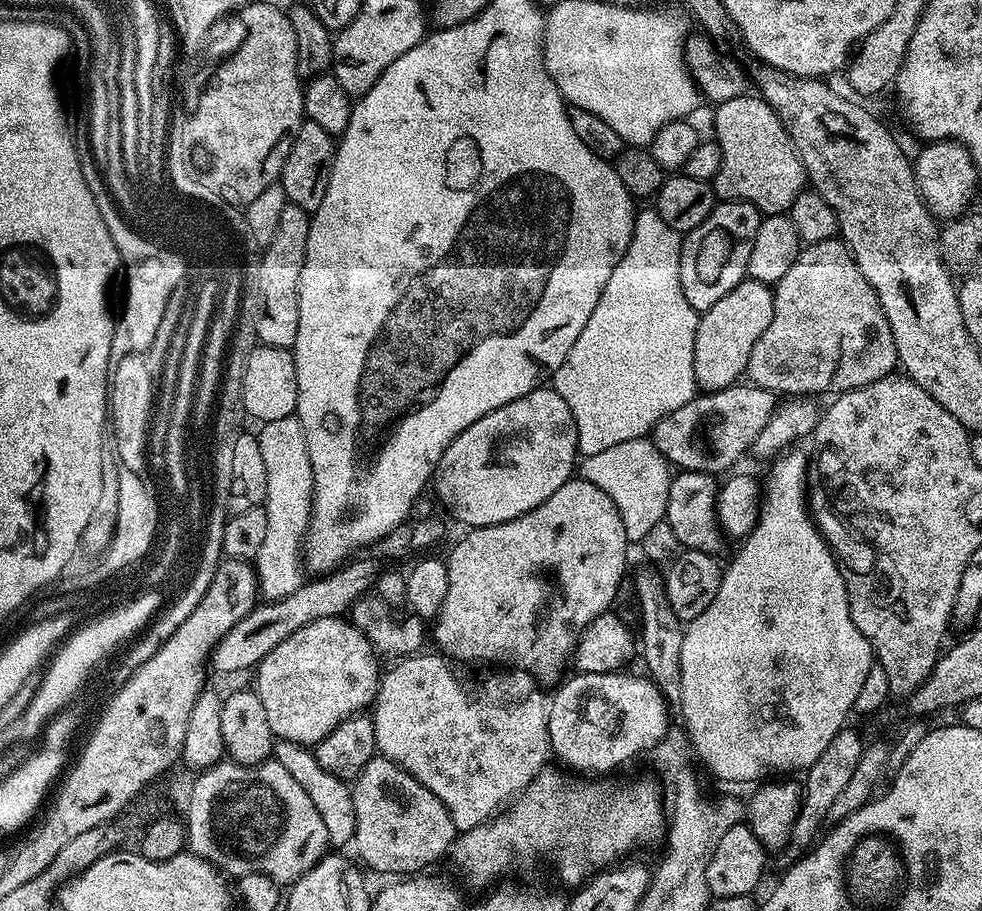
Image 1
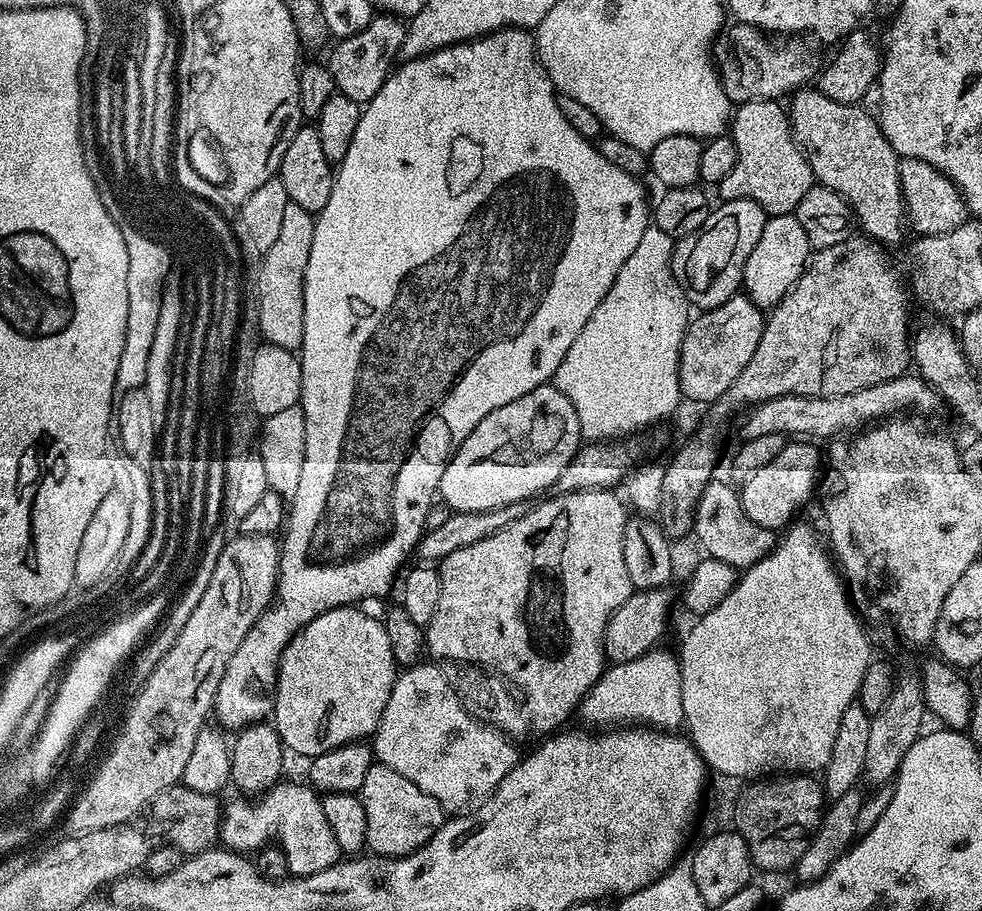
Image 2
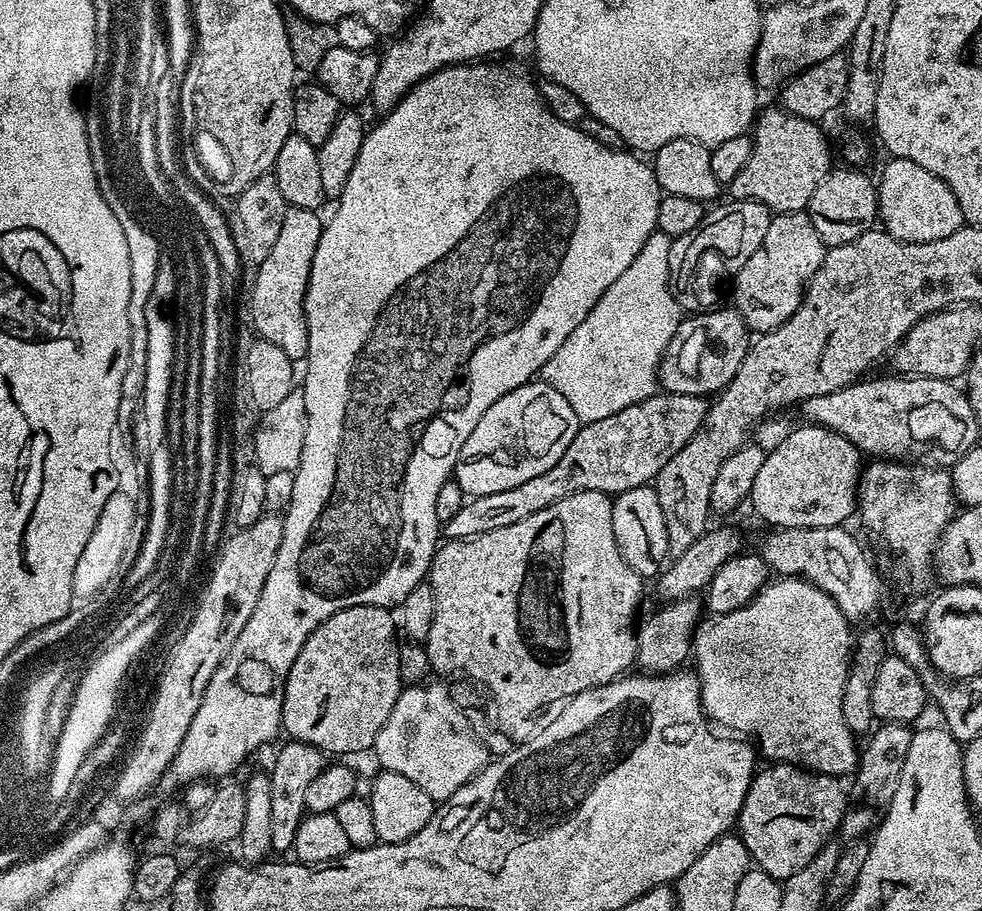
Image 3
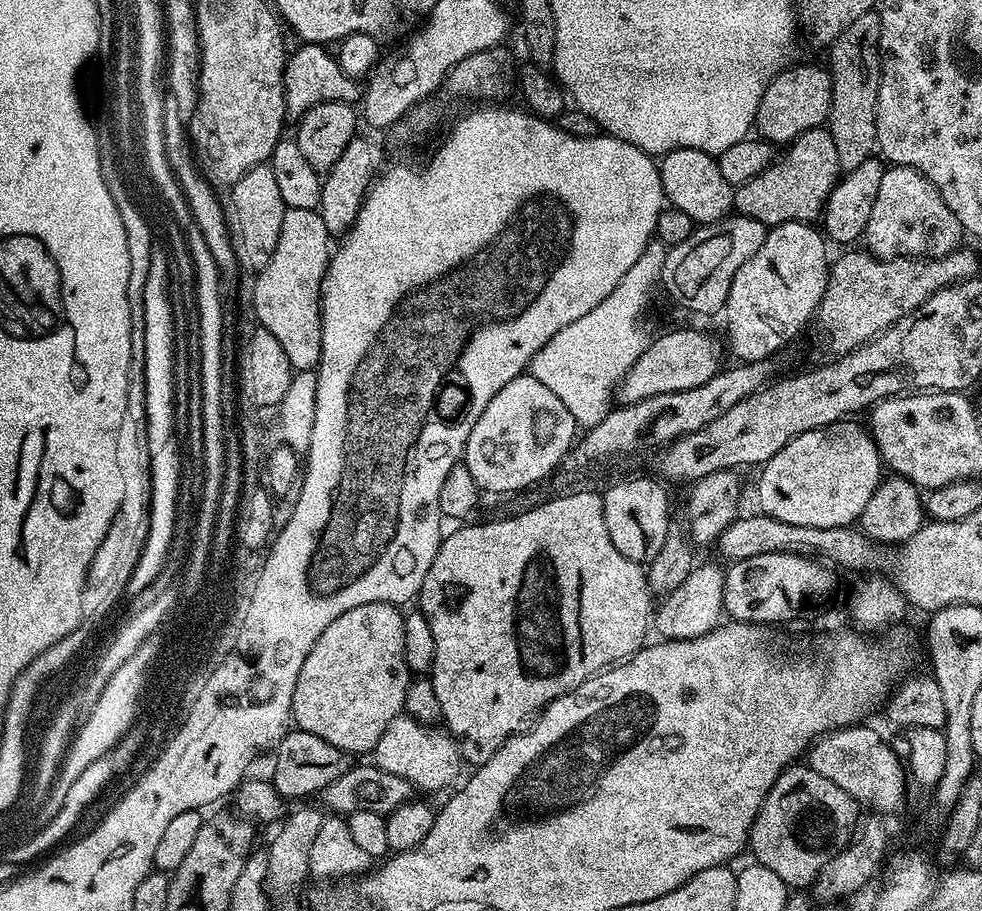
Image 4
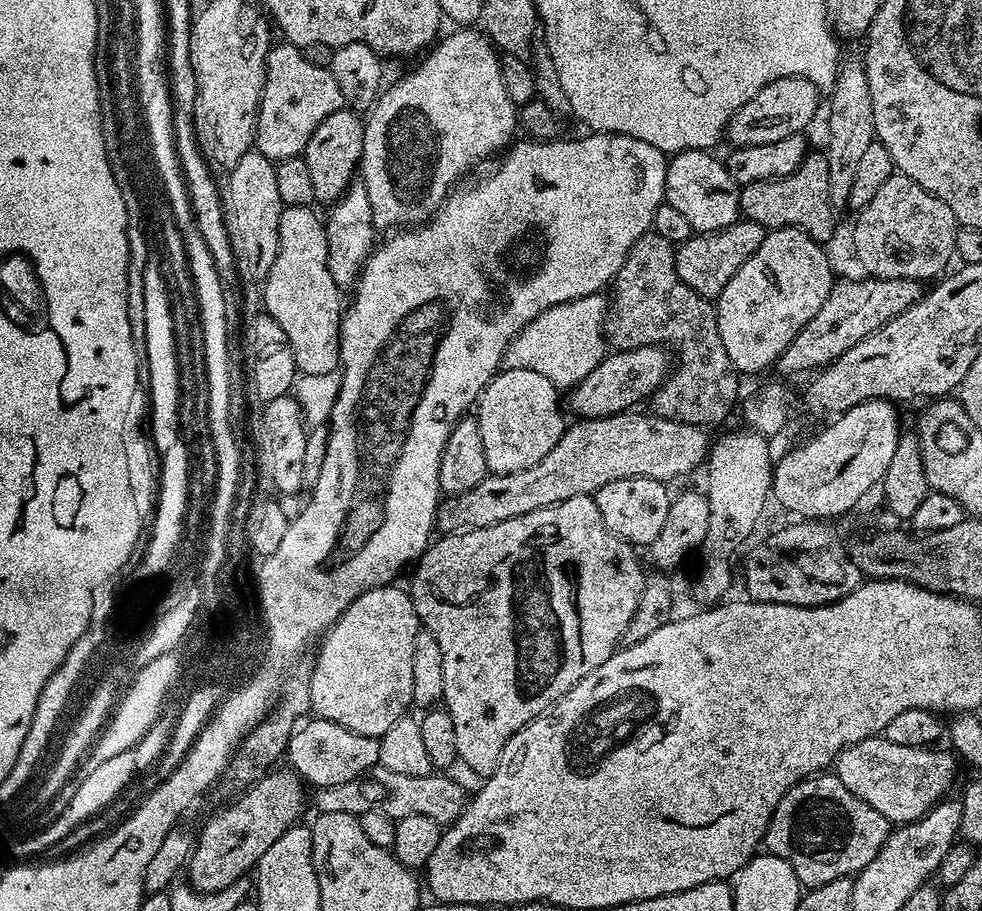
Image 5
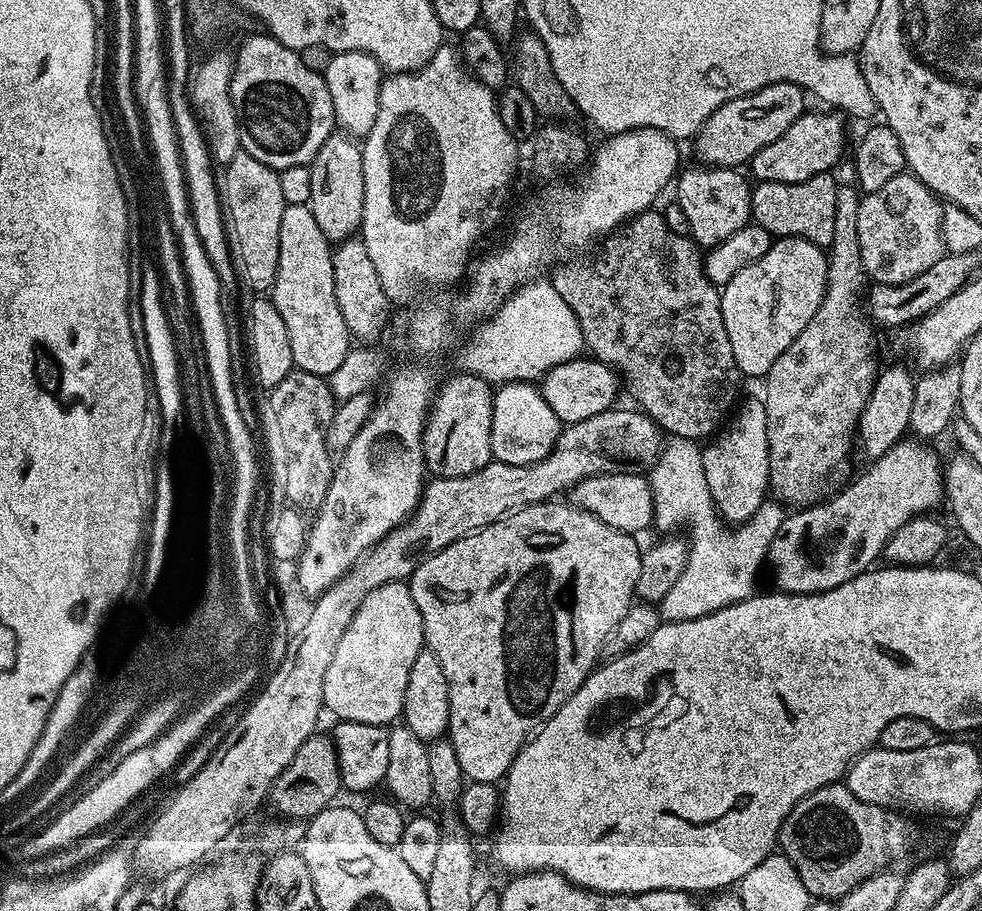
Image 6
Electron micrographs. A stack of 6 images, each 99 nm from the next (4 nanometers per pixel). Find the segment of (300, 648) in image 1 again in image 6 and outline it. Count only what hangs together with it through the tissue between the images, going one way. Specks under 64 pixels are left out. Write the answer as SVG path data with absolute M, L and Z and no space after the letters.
M393 582L378 586L378 590L370 593L366 602L358 606L346 634L342 634L342 642L338 642L338 650L334 650L334 658L324 679L324 708L332 711L340 722L349 720L388 726L399 721L404 711L410 666L414 666L414 658L418 658L425 647L422 614L418 614L418 606L414 606L407 583Z

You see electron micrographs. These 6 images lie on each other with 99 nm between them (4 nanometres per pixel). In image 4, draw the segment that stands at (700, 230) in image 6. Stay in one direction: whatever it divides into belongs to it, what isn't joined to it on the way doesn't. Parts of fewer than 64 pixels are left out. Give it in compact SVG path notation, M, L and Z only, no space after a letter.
M674 148L659 157L658 167L665 201L684 214L690 214L697 225L713 224L715 220L722 220L733 211L734 186L722 178L717 157L697 148Z

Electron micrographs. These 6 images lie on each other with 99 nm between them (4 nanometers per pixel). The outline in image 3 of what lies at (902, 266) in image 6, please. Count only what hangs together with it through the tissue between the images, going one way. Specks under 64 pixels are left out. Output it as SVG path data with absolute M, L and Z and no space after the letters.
M895 158L887 162L889 164L878 175L876 190L876 196L880 199L878 220L883 231L896 240L921 244L950 238L950 234L965 227L966 221L958 206L958 198L954 198L942 178L930 174L930 170L922 170L918 162Z

